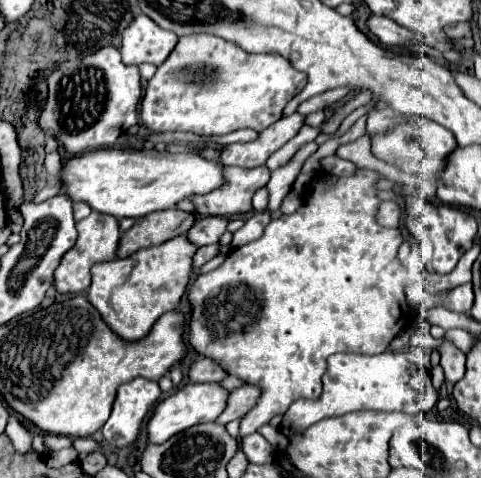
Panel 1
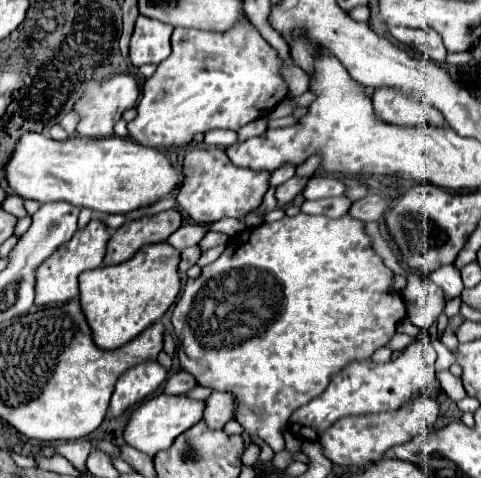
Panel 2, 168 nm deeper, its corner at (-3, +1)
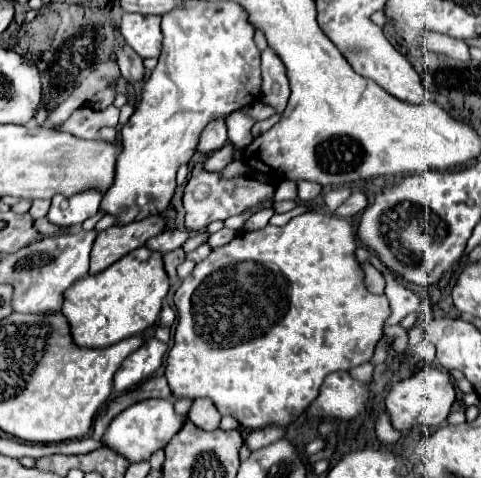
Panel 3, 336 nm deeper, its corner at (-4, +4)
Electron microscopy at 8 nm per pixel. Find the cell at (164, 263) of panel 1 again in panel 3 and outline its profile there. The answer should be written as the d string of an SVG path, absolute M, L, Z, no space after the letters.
M142 246L114 262L110 268L74 282L66 292L62 314L70 320L72 336L78 346L104 348L152 326L158 320L168 290L170 278L162 264L162 252Z

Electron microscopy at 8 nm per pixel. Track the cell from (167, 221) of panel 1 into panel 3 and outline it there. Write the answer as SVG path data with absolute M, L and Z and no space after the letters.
M160 214L148 216L130 224L116 224L102 232L98 232L92 256L90 256L90 274L112 266L116 260L126 256L128 252L146 244L146 240L162 234L166 228L166 220Z

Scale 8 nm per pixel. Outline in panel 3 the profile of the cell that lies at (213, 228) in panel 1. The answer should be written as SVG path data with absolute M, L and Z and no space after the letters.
M170 228L170 230L166 230L166 232L162 232L162 234L154 236L154 238L150 238L146 242L146 246L152 248L152 250L158 250L158 252L170 252L170 250L180 248L188 240L188 236L190 236L188 230Z

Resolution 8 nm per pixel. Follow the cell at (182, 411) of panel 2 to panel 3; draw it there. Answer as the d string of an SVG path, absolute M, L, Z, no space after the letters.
M142 400L138 404L132 404L126 408L126 412L120 412L112 424L108 426L102 442L110 448L126 456L130 462L150 460L150 456L158 450L164 450L166 444L178 434L178 430L184 426L186 416L178 414L174 410L174 404L170 400Z

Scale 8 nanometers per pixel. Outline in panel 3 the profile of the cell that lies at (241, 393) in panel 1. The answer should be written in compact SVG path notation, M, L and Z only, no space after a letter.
M196 398L188 412L188 418L202 430L216 430L222 414L218 412L210 398Z

